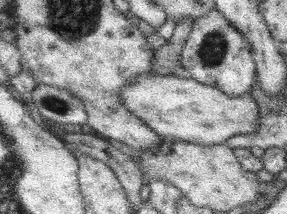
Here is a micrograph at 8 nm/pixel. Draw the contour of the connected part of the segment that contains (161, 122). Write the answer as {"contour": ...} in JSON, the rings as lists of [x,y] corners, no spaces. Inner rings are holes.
{"contour":[[[144,73],[135,83],[125,87],[122,97],[132,113],[161,136],[212,145],[225,143],[236,135],[254,134],[258,130],[258,104],[250,93],[230,97],[216,86],[209,86],[188,75]]]}

